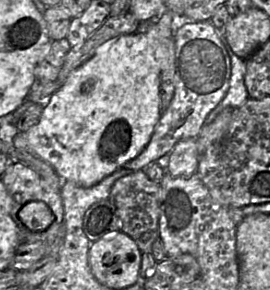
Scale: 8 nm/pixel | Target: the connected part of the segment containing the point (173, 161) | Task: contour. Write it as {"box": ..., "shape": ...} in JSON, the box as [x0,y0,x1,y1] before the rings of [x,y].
{"box":[165,138,200,178],"shape":[[[195,138],[178,141],[169,155],[169,164],[165,170],[167,174],[188,178],[197,173],[200,154]]]}

